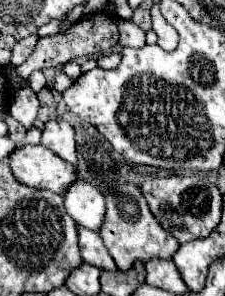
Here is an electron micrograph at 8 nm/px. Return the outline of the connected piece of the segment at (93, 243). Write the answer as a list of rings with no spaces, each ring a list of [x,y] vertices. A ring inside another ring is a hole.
[[[79,229],[79,249],[85,263],[95,265],[101,271],[115,271],[117,265],[113,257],[109,255],[107,247],[103,245],[103,239],[99,233],[91,233],[91,229]]]

